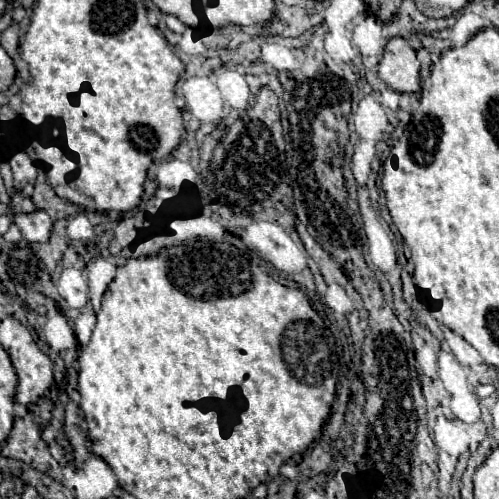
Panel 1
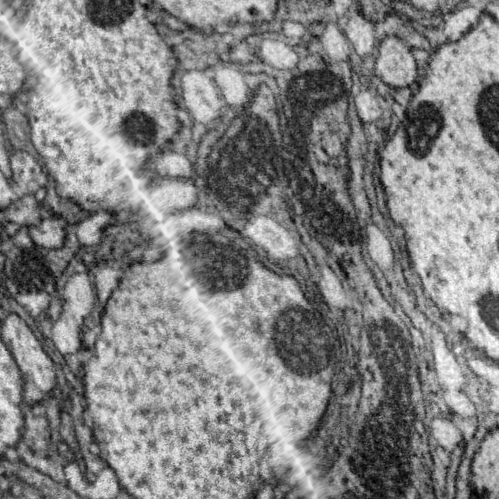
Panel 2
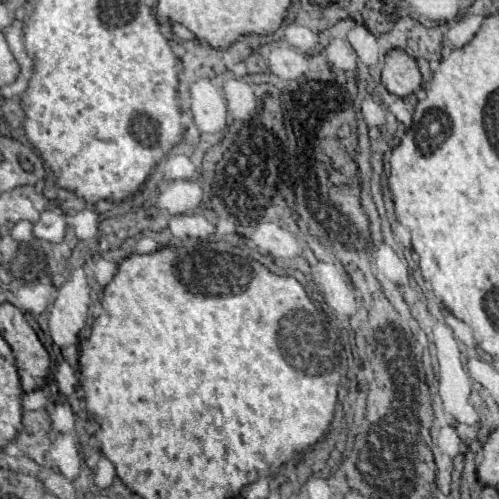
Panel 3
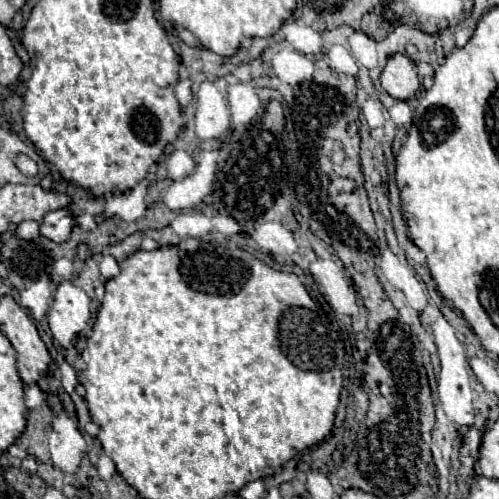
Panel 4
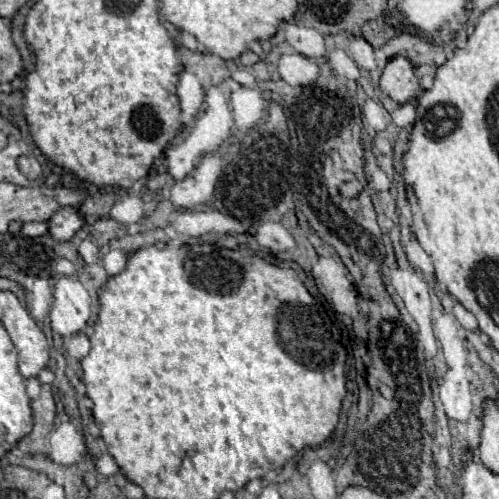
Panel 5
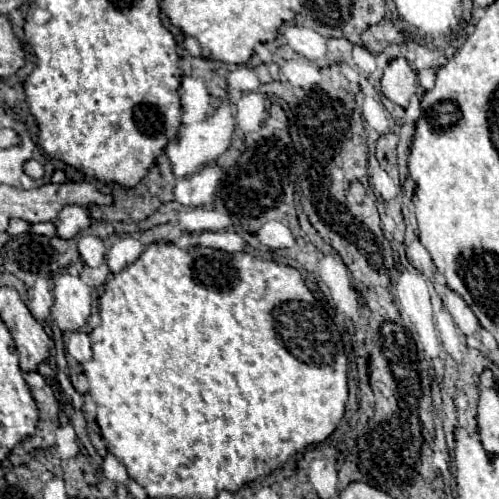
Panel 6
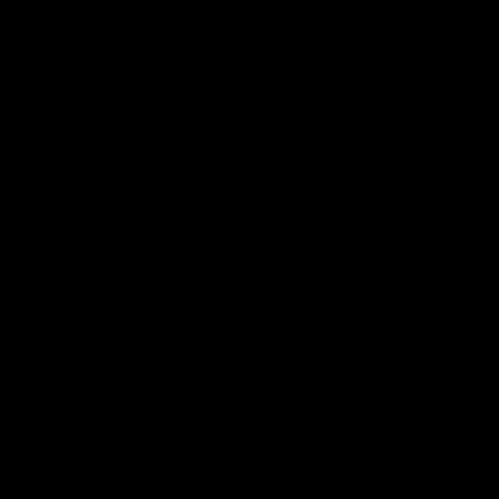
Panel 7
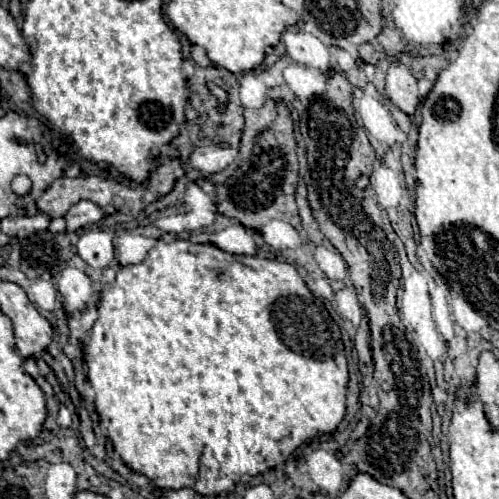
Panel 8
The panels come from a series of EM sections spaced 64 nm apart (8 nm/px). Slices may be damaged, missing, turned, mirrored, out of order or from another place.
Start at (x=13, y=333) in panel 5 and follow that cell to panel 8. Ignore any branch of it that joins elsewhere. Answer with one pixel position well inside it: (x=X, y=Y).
(x=33, y=334)

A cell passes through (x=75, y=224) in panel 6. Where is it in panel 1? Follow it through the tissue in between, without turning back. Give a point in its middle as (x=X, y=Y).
(x=36, y=226)

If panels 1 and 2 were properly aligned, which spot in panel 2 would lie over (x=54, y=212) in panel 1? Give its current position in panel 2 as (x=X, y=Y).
(x=59, y=218)

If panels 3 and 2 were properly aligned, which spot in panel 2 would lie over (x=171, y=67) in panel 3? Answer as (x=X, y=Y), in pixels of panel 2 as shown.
(x=166, y=61)

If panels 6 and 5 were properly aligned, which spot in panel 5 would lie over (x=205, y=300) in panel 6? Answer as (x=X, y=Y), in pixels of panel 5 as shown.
(x=205, y=300)

